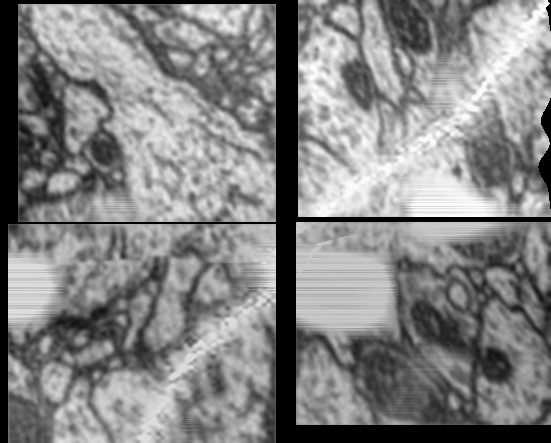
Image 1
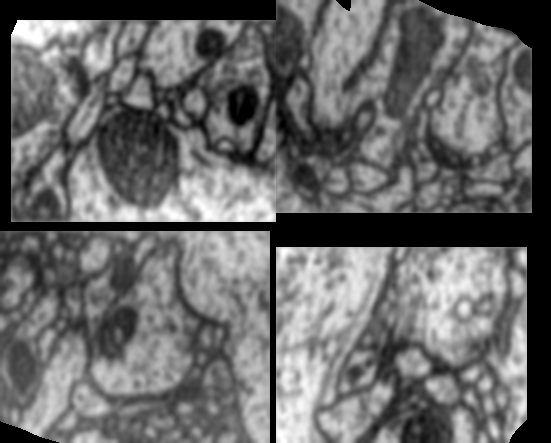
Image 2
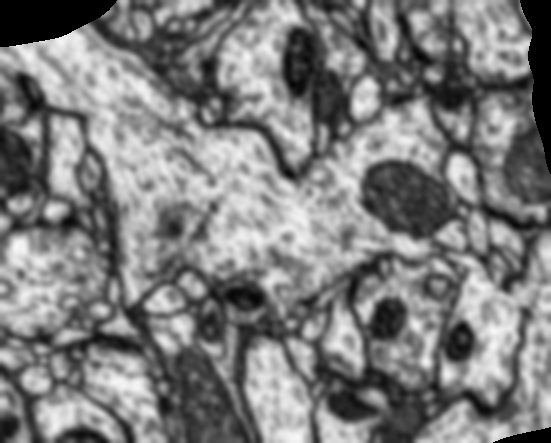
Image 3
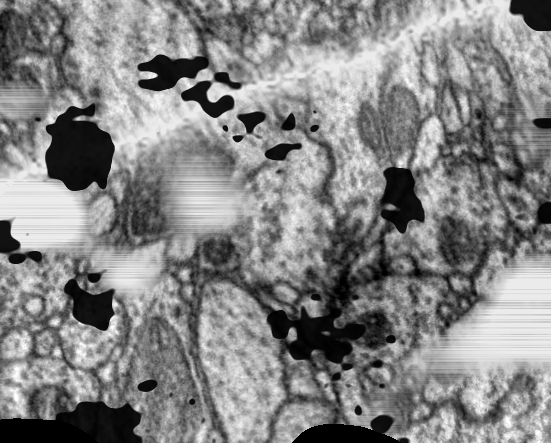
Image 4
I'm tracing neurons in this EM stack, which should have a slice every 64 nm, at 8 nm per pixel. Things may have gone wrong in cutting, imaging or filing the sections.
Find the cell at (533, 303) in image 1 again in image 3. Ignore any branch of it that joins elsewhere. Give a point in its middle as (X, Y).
(477, 231)

